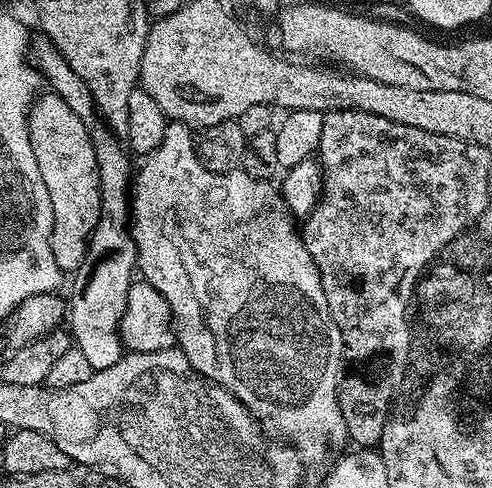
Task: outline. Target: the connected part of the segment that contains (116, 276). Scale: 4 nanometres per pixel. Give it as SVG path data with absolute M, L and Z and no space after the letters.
M36 33L31 36L30 63L42 76L43 82L45 79L52 86L49 87L51 94L62 97L62 101L66 101L66 105L70 105L70 109L74 109L74 113L78 113L78 117L86 124L94 145L94 157L98 161L98 225L88 243L84 264L73 278L76 280L72 283L72 303L70 299L66 307L66 323L74 346L86 356L86 361L90 361L93 371L101 371L114 365L126 351L124 341L120 338L120 322L126 309L126 293L130 293L130 285L137 270L136 241L130 230L130 192L134 187L134 165L132 167L128 161L130 155L121 140L98 118L90 89L86 89L86 81L82 81L82 77L70 69L66 57L62 57L48 35Z

